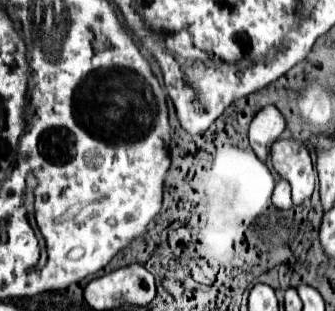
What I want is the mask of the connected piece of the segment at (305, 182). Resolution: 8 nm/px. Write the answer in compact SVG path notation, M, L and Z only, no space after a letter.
M279 139L271 145L271 161L281 179L287 179L293 191L293 203L301 205L315 189L317 171L309 151L301 141Z

